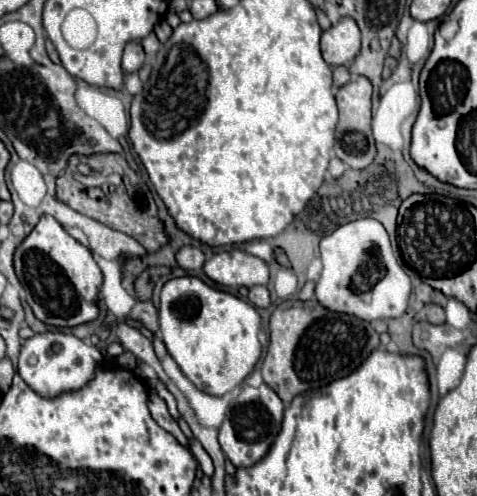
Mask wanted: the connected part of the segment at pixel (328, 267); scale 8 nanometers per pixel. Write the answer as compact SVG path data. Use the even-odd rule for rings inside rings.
M361 218L323 236L321 260L323 272L315 286L315 298L323 308L353 314L367 322L377 318L399 318L407 310L411 282L397 264L389 236L381 222Z

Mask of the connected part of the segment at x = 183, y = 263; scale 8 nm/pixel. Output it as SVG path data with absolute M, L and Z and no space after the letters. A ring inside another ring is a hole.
M183 246L183 248L179 248L177 254L175 254L175 258L177 258L179 268L183 268L183 270L187 270L187 272L191 272L191 270L201 270L201 266L203 266L203 262L205 262L203 252L201 252L199 248L193 248L193 246Z

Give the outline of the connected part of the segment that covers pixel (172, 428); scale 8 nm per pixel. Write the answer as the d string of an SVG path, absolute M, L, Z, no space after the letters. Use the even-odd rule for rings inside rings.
M151 394L151 398L149 398L149 410L151 410L151 416L155 418L155 422L157 422L163 430L171 432L183 446L187 446L187 438L183 436L179 424L177 424L177 422L173 420L173 416L169 414L167 404L165 404L163 398L159 398L157 394Z

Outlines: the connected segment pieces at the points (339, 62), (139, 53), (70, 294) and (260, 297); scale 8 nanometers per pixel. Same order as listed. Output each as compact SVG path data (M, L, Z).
M341 18L337 26L331 26L321 34L321 54L329 66L347 66L361 50L359 28L351 18Z
M129 42L123 50L123 58L121 58L121 68L123 72L131 74L137 72L141 66L145 64L145 50L139 42Z
M41 216L33 232L15 250L15 272L25 288L27 304L37 320L55 328L75 328L99 316L99 290L103 274L87 246L77 242L53 218Z
M253 286L253 288L249 288L249 300L257 308L267 308L269 306L269 290L267 290L267 286Z

